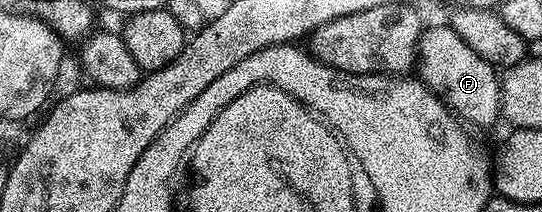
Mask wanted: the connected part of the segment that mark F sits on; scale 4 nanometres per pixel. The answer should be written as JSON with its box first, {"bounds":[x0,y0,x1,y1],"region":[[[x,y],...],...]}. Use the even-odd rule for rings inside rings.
{"bounds":[416,24,502,129],"region":[[[427,24],[423,28],[418,40],[416,73],[422,84],[429,87],[467,126],[479,125],[486,129],[500,121],[502,82],[499,70],[480,59],[480,55],[476,55],[476,51],[472,51],[472,47],[468,47],[468,43],[464,43],[449,24]]]}

